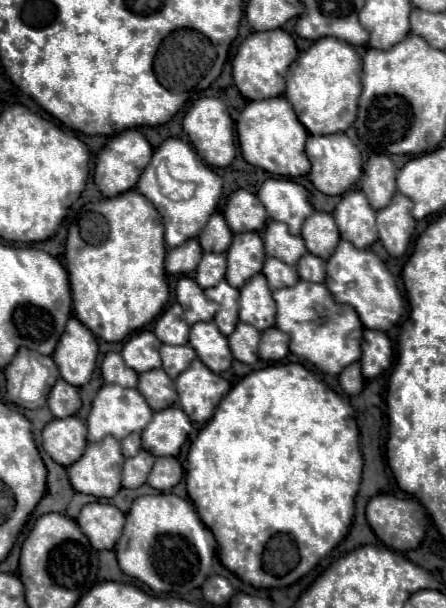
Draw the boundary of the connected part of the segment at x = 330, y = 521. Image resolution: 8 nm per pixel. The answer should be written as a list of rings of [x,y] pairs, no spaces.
[[[279,364],[279,366],[267,366],[261,370],[255,370],[241,378],[229,394],[221,400],[217,406],[213,418],[205,424],[205,428],[199,432],[197,440],[189,448],[187,456],[187,492],[193,500],[199,518],[205,522],[205,526],[215,534],[215,540],[221,550],[221,562],[225,568],[235,572],[243,582],[255,586],[255,588],[285,588],[297,582],[301,576],[305,576],[311,568],[319,564],[321,558],[325,558],[349,532],[353,514],[355,514],[355,494],[359,490],[361,482],[361,468],[363,458],[359,450],[359,430],[357,430],[355,412],[350,403],[331,388],[327,388],[323,382],[319,382],[305,366],[301,364]]]

